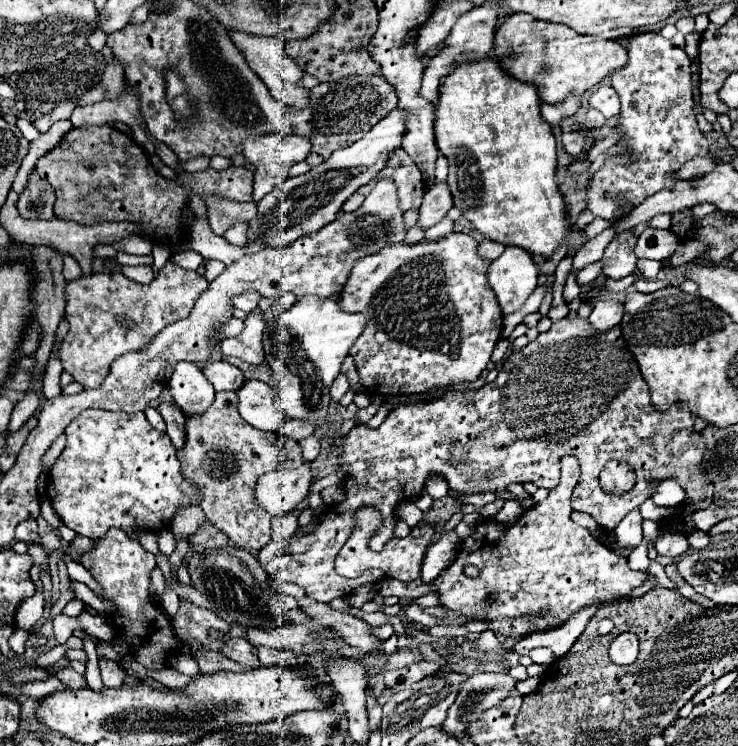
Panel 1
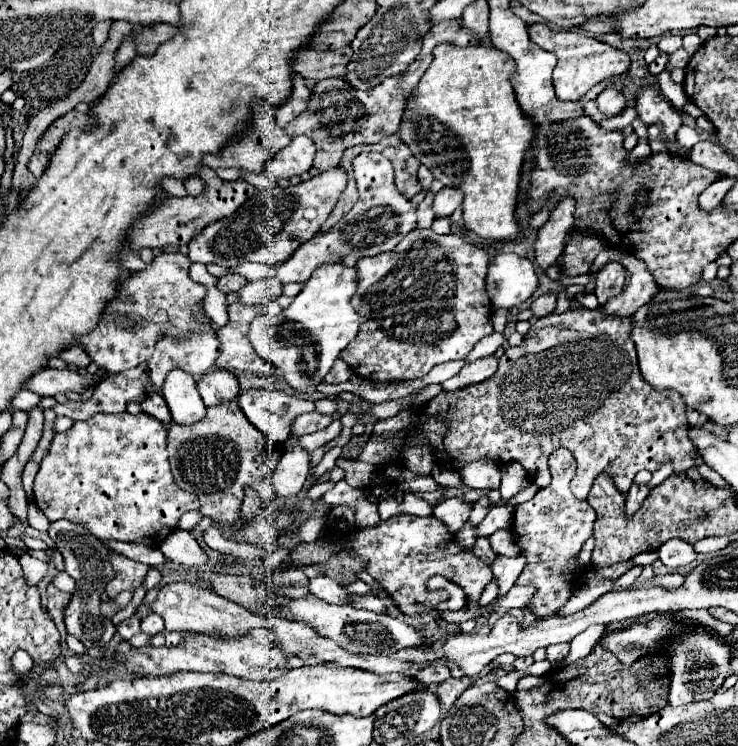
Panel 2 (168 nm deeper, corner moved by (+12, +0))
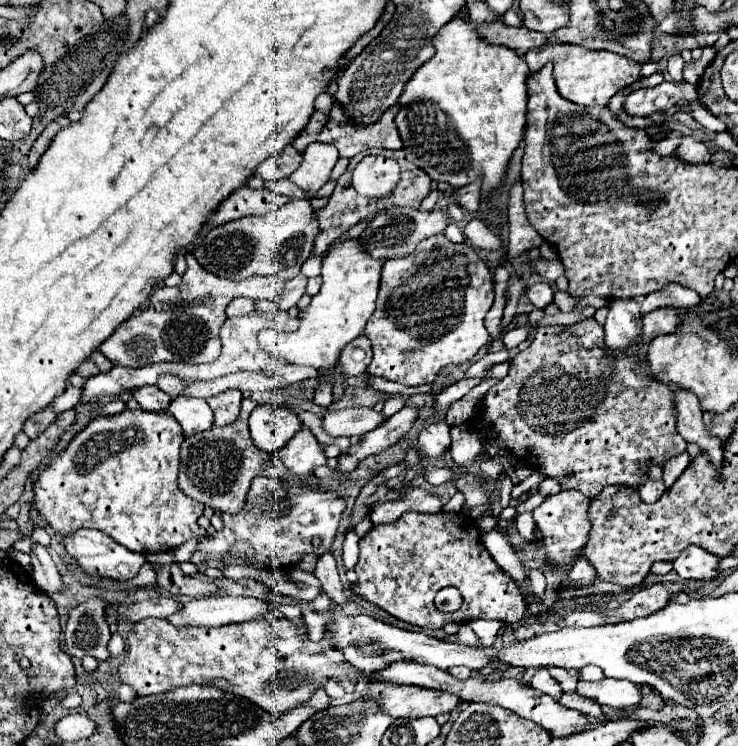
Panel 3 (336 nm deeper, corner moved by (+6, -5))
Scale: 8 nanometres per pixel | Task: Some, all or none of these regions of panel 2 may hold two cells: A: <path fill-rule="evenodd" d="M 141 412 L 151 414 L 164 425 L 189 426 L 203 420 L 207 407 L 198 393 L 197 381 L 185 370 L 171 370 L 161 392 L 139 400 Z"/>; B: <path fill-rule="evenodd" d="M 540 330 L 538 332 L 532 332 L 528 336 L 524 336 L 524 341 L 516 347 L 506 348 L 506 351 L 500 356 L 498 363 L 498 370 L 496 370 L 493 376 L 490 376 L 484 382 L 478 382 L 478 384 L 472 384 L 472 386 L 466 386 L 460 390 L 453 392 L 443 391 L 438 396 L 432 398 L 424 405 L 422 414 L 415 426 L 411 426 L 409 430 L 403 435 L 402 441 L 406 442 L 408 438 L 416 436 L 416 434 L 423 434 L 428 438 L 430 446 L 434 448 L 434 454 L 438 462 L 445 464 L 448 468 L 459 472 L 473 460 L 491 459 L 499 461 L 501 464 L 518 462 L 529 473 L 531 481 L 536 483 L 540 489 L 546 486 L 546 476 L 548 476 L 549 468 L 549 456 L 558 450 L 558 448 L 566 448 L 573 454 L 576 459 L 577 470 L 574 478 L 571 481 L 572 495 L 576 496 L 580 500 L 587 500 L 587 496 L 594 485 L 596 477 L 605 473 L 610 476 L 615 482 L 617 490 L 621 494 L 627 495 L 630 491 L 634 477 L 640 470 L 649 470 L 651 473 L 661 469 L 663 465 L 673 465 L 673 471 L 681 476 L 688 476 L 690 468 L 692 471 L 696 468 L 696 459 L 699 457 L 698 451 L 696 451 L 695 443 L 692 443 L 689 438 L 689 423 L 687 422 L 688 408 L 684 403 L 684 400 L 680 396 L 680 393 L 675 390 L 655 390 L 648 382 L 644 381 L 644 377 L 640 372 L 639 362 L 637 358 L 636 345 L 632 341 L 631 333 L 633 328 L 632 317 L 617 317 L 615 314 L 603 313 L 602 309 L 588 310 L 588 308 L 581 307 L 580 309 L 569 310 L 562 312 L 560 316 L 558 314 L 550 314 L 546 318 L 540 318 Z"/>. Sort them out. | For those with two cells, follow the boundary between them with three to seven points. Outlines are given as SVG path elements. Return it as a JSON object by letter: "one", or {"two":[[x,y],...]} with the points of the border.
{"A":{"two":[[161,392],[167,407],[173,422]]},"B":"one"}

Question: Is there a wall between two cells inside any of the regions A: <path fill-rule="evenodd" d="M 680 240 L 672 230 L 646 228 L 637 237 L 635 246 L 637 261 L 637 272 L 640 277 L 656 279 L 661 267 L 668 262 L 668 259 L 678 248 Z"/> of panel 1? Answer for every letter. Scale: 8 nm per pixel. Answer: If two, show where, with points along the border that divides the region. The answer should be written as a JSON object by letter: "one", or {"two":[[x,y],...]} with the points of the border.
{"A":{"two":[[638,259],[653,258],[665,262]]}}

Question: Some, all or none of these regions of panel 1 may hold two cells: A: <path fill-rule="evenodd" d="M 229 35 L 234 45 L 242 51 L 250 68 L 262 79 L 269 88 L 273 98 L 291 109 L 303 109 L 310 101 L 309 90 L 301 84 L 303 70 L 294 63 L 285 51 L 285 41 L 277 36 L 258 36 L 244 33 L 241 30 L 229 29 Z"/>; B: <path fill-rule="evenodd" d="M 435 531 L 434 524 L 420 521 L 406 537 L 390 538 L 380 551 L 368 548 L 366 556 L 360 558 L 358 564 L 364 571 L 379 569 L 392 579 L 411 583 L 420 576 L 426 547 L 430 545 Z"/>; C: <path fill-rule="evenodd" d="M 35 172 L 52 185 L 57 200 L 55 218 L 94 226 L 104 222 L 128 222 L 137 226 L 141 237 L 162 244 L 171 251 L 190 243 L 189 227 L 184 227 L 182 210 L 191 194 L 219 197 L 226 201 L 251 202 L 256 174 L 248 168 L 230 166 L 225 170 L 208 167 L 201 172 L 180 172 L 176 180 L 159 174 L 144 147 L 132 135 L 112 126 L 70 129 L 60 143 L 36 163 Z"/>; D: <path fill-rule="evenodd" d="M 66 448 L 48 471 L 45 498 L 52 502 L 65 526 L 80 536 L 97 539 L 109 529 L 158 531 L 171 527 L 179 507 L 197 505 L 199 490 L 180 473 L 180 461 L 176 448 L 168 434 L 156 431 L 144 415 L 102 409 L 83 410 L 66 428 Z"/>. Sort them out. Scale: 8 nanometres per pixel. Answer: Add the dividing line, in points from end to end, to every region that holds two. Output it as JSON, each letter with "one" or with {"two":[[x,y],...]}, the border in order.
{"A":"one","B":"one","C":"one","D":"one"}

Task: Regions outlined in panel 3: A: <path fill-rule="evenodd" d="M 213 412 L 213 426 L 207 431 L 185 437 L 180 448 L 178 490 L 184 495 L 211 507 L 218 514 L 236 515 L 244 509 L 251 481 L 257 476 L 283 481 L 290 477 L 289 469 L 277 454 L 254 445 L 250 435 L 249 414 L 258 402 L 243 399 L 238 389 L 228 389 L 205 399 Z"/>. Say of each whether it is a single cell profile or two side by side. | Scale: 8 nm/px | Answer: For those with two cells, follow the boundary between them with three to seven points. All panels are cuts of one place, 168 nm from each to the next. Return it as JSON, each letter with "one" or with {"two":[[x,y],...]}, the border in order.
{"A":{"two":[[243,399],[240,402],[239,413],[232,422],[223,425],[213,425]]}}

